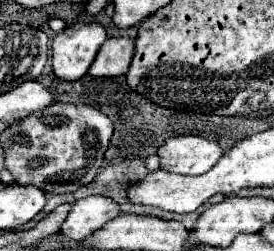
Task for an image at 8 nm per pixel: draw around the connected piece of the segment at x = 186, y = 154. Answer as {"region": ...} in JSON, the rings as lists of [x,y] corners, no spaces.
{"region":[[[182,135],[168,139],[160,149],[160,167],[178,175],[202,175],[210,171],[224,149],[216,141],[196,135]]]}

